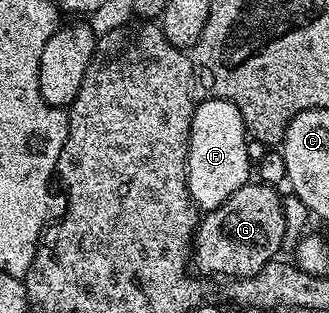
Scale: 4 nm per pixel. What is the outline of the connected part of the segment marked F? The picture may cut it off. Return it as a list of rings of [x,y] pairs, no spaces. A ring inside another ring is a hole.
[[[203,98],[195,106],[190,130],[190,152],[186,162],[186,180],[194,204],[203,212],[214,211],[252,179],[252,162],[248,157],[248,136],[246,126],[240,117],[240,109],[223,99]]]

